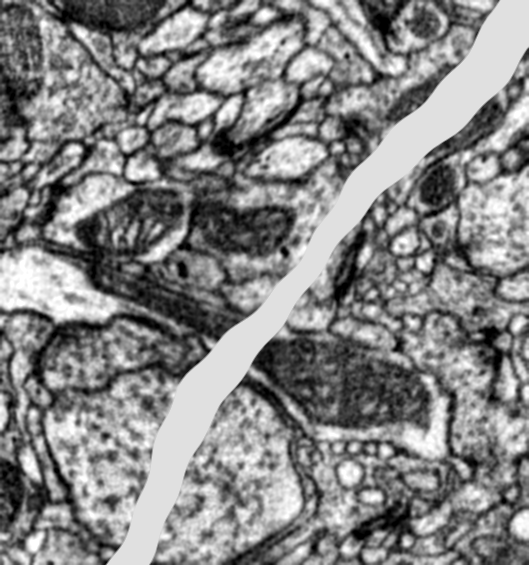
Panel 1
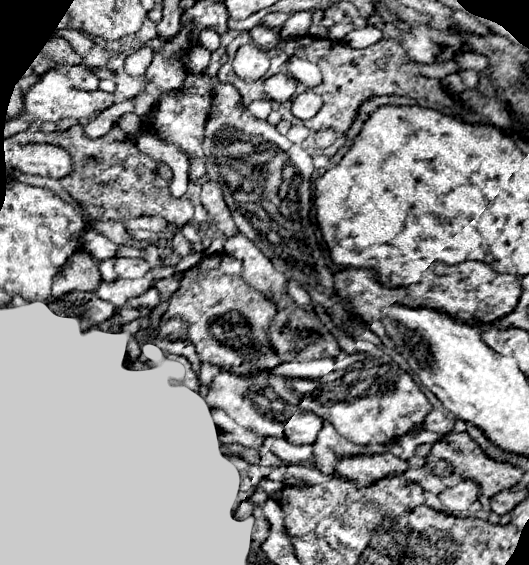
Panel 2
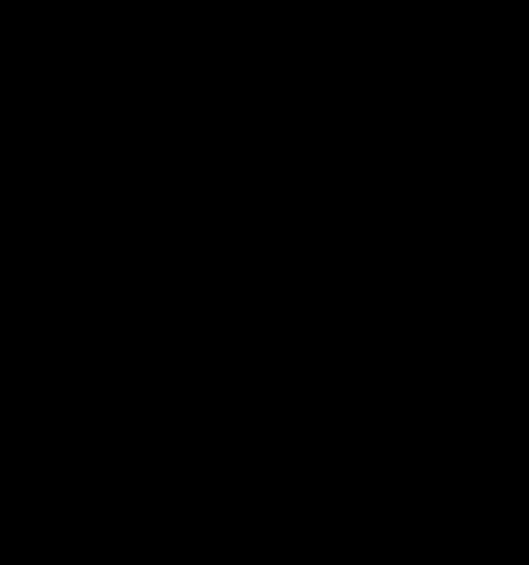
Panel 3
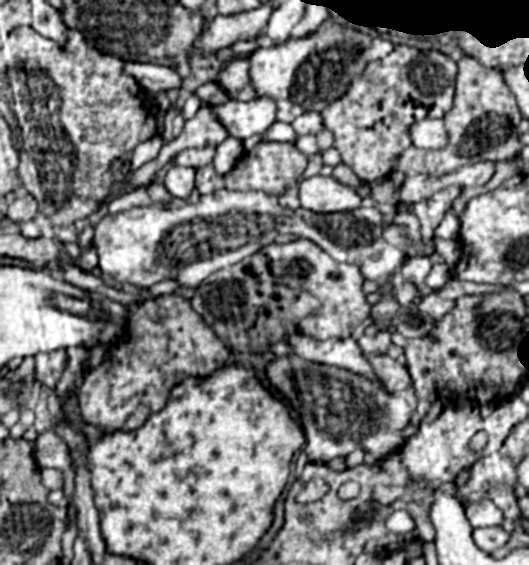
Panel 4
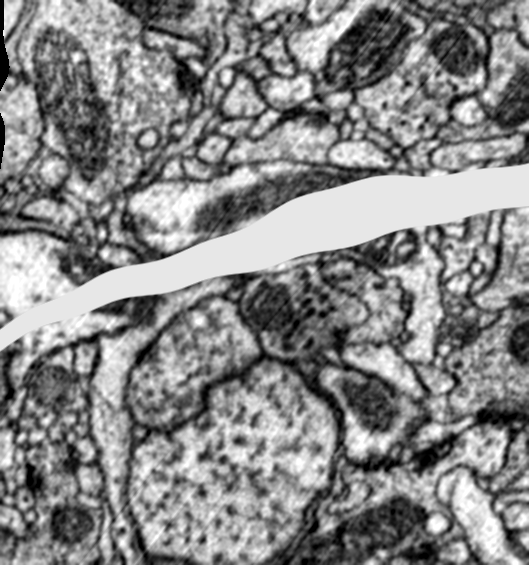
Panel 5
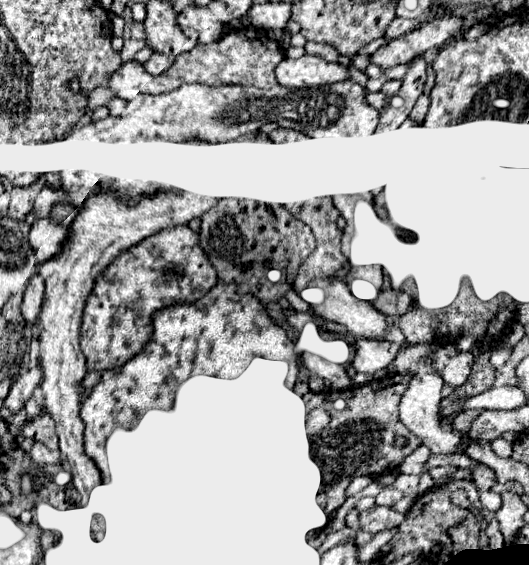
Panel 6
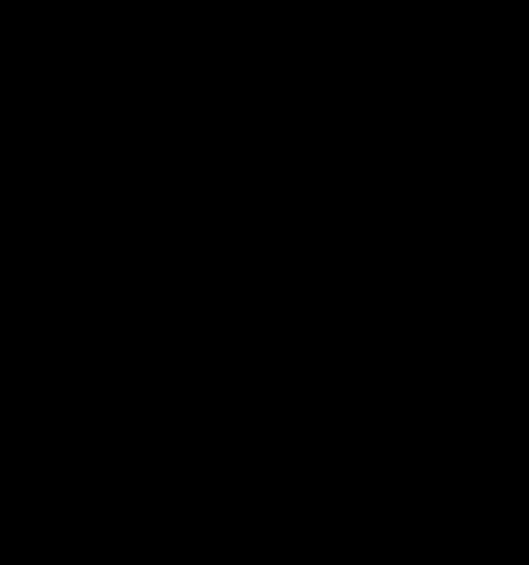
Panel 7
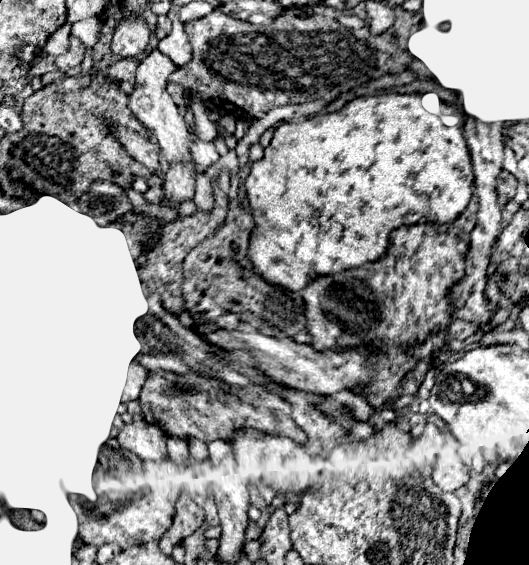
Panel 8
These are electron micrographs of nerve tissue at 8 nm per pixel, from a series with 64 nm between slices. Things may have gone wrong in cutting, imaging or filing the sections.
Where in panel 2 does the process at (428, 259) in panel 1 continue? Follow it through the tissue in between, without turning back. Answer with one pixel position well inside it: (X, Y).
(100, 246)

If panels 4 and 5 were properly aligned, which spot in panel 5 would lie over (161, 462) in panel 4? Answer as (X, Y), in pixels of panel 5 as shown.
(200, 468)

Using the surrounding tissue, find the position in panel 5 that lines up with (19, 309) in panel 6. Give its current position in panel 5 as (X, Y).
(69, 359)

